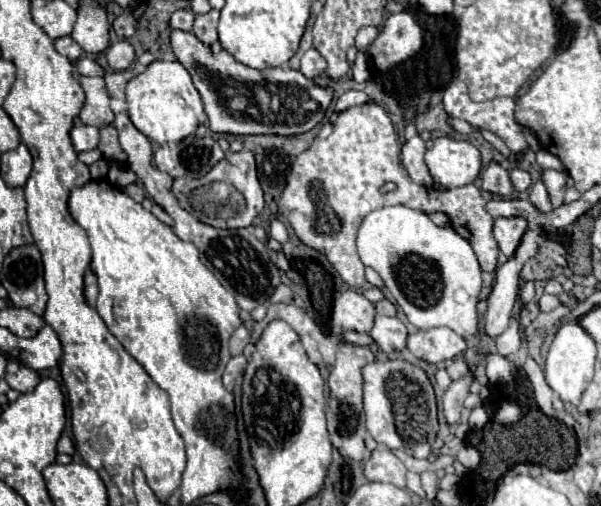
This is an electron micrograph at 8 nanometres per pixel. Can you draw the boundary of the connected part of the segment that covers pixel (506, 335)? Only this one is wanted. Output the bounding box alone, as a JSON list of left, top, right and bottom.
[494,318,522,356]

